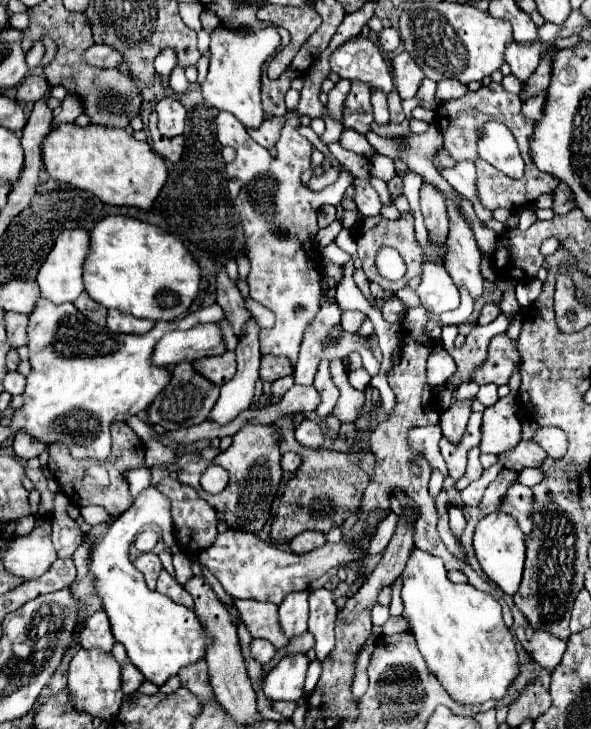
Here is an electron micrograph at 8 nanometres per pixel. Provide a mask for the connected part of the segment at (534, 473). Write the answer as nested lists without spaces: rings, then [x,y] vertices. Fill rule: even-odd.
[[[524,469],[524,471],[520,471],[518,483],[532,487],[532,485],[538,483],[538,481],[542,481],[542,471],[538,471],[538,469]]]

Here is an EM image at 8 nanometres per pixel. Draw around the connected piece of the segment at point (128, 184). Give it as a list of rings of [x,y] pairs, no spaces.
[[[62,123],[54,127],[42,143],[42,161],[48,175],[72,187],[92,191],[106,205],[128,205],[150,209],[152,201],[166,183],[164,159],[150,149],[148,143],[134,139],[124,129],[108,129],[100,125],[80,127]]]

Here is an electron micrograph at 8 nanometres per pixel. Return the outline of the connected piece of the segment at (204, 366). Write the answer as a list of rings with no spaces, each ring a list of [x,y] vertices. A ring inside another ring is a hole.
[[[226,351],[226,355],[216,357],[204,357],[192,363],[200,375],[204,375],[210,383],[216,383],[218,387],[228,383],[236,373],[236,359],[232,351]]]

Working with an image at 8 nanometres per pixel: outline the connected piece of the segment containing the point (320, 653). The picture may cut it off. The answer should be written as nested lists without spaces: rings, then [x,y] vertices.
[[[316,589],[310,593],[310,619],[308,631],[316,637],[316,657],[324,661],[324,657],[334,647],[334,621],[336,621],[336,605],[334,593],[330,589]]]

